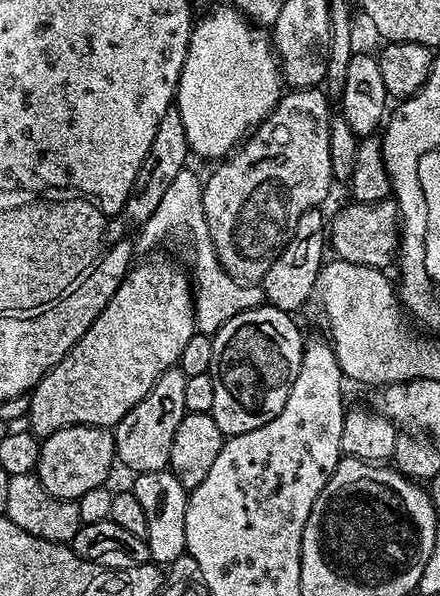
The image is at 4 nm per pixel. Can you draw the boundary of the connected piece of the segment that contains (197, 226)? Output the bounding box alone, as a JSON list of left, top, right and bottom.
[135,169,263,337]

